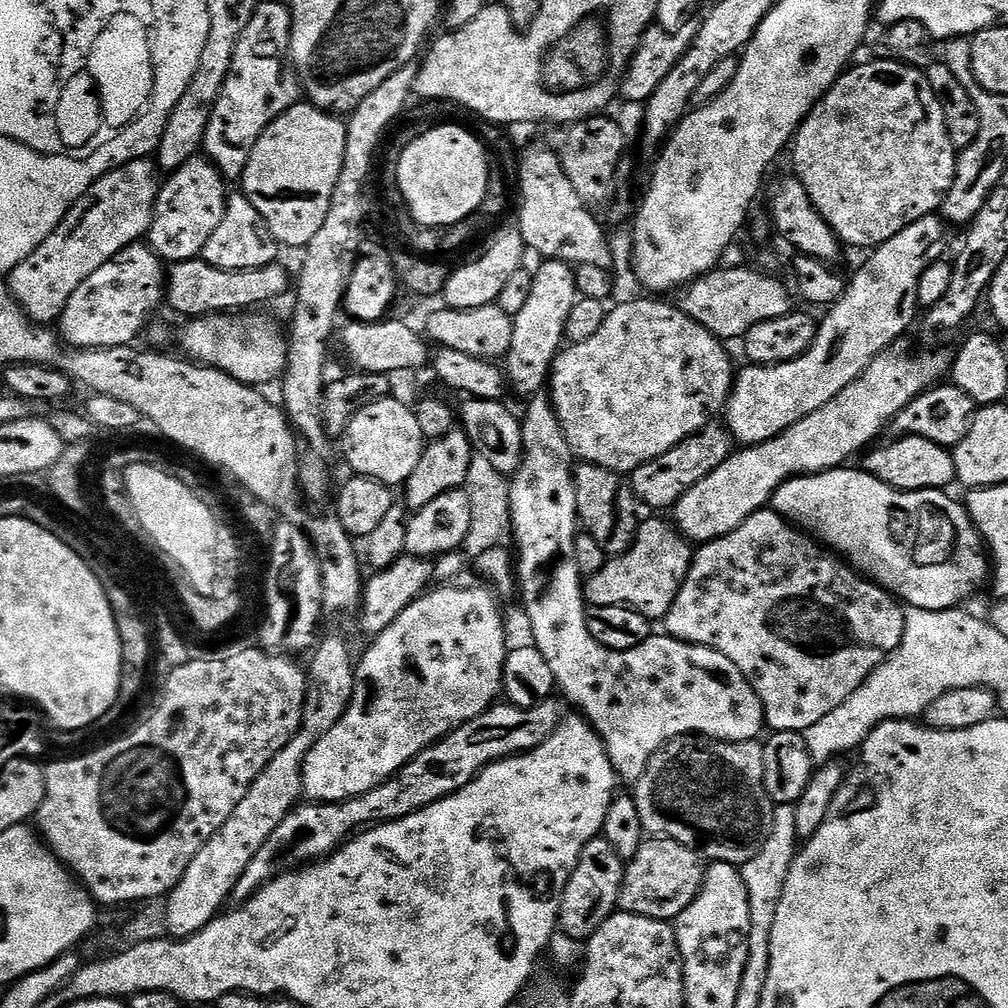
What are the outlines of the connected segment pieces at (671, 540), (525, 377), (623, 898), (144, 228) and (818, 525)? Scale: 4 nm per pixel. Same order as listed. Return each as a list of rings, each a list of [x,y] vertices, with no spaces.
[[[664,520],[639,521],[632,544],[620,555],[605,559],[598,574],[587,577],[584,599],[591,607],[622,606],[632,608],[650,622],[663,621],[692,565],[694,548],[671,523]]]
[[[551,258],[545,261],[540,269],[537,267],[533,271],[530,298],[526,298],[522,310],[518,310],[512,321],[514,338],[510,338],[510,350],[506,357],[507,383],[511,391],[513,388],[523,398],[537,395],[543,389],[540,387],[549,383],[552,363],[565,343],[566,318],[570,318],[570,310],[574,310],[574,302],[578,298],[573,265]]]
[[[648,838],[633,860],[627,861],[620,891],[619,911],[655,920],[675,921],[694,902],[706,871],[699,852],[667,838]]]
[[[145,158],[143,160],[131,160],[112,172],[107,172],[101,180],[96,180],[90,186],[90,190],[69,212],[60,220],[60,224],[18,266],[14,266],[12,272],[7,273],[6,283],[9,290],[24,309],[28,319],[37,326],[52,326],[59,321],[62,310],[66,310],[66,302],[70,302],[70,294],[98,270],[98,266],[106,266],[126,246],[143,241],[148,234],[148,227],[152,224],[152,215],[156,205],[156,195],[160,193],[161,181],[156,180],[158,164],[155,159]]]
[[[841,466],[813,476],[784,480],[772,495],[770,508],[805,533],[819,538],[833,553],[850,562],[855,571],[873,582],[878,581],[880,587],[891,592],[897,601],[907,602],[913,608],[944,612],[963,605],[963,600],[970,599],[983,584],[985,587],[990,576],[990,556],[984,537],[974,526],[967,507],[961,501],[959,504],[951,500],[948,494],[934,488],[899,492],[866,471],[855,472],[852,466]]]

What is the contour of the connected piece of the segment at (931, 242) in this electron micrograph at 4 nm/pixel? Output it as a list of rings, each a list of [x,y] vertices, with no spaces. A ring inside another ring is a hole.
[[[939,215],[923,216],[918,222],[906,226],[894,238],[878,245],[867,253],[868,261],[847,281],[840,299],[827,309],[828,317],[819,321],[816,336],[812,344],[800,356],[793,360],[782,360],[779,364],[752,364],[735,373],[732,392],[726,405],[726,427],[737,445],[751,446],[761,444],[778,434],[782,434],[794,422],[802,422],[814,410],[822,410],[830,398],[838,398],[850,382],[854,382],[878,354],[882,354],[901,339],[900,336],[912,324],[918,313],[916,295],[920,275],[944,253],[944,228],[946,224]]]

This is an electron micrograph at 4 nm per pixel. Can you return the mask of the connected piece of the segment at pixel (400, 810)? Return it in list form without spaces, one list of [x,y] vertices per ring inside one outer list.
[[[560,698],[543,700],[538,706],[529,708],[497,702],[478,718],[455,728],[450,735],[442,737],[436,744],[422,750],[401,772],[386,783],[379,784],[365,796],[355,796],[352,800],[341,801],[338,804],[301,803],[288,813],[285,820],[276,827],[274,834],[270,834],[262,850],[254,854],[250,866],[246,866],[246,874],[238,878],[236,888],[232,892],[232,900],[246,901],[275,876],[324,859],[336,851],[337,847],[353,833],[373,822],[401,820],[412,812],[422,810],[462,790],[487,764],[538,747],[542,742],[546,742],[546,738],[559,724],[564,723],[564,708],[566,709],[565,701]]]

